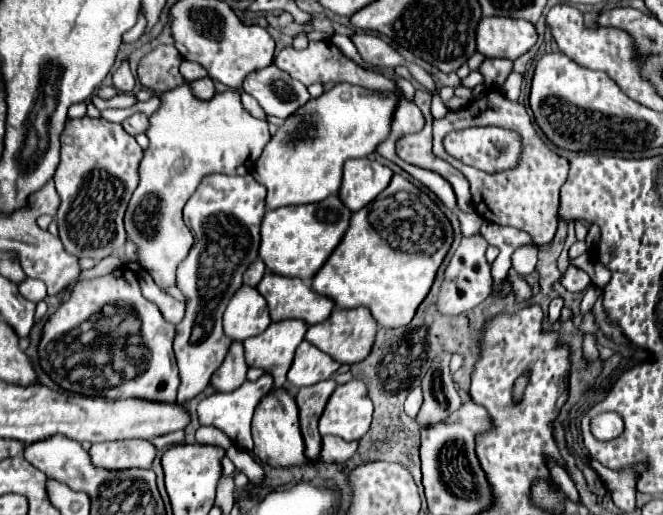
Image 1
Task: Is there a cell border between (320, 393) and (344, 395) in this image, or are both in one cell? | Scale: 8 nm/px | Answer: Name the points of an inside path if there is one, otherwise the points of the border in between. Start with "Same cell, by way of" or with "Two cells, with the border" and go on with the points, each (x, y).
Two cells, with the border (322, 437), (318, 429), (318, 421), (325, 411), (327, 402), (331, 399), (331, 394), (335, 392), (338, 385)

